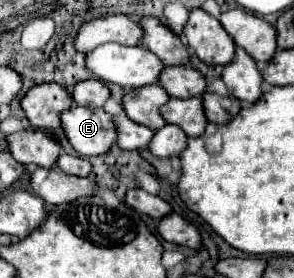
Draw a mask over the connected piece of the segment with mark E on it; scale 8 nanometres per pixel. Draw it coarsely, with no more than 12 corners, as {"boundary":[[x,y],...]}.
{"boundary":[[71,106],[61,128],[81,156],[105,154],[115,126],[103,108]]}

